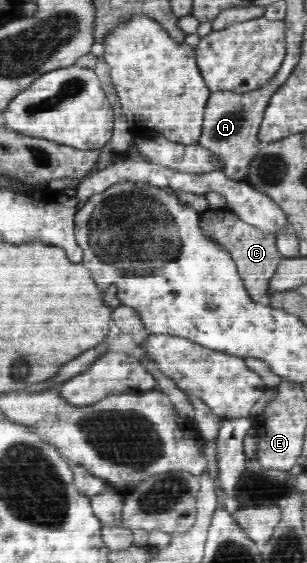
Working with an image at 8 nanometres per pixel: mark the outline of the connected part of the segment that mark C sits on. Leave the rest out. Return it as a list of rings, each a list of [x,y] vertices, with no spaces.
[[[208,208],[200,214],[199,224],[202,224],[202,232],[210,232],[218,245],[232,257],[237,264],[238,274],[245,284],[247,293],[252,300],[260,301],[266,297],[270,279],[274,276],[280,261],[284,258],[277,248],[277,236],[273,232],[262,232],[259,228],[244,222],[228,208]]]

